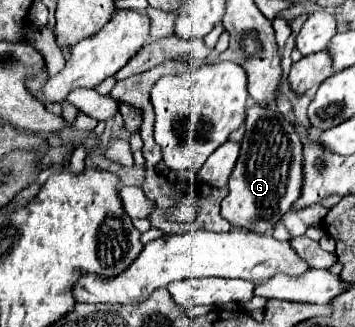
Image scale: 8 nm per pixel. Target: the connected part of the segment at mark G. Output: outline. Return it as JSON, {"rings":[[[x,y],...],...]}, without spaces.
{"rings":[[[251,106],[245,120],[245,138],[239,160],[229,178],[229,196],[221,202],[221,216],[233,226],[263,234],[293,206],[301,194],[301,140],[293,124],[277,110]]]}

